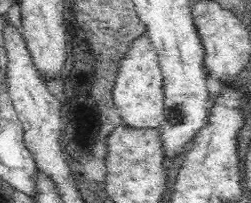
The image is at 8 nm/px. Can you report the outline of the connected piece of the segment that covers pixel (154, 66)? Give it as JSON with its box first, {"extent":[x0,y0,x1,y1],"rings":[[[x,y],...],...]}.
{"extent":[113,37,166,130],"rings":[[[139,37],[130,46],[125,60],[121,62],[121,72],[117,74],[113,90],[113,102],[125,125],[133,129],[159,130],[166,123],[163,77],[158,64],[158,53],[154,50],[150,38]]]}

